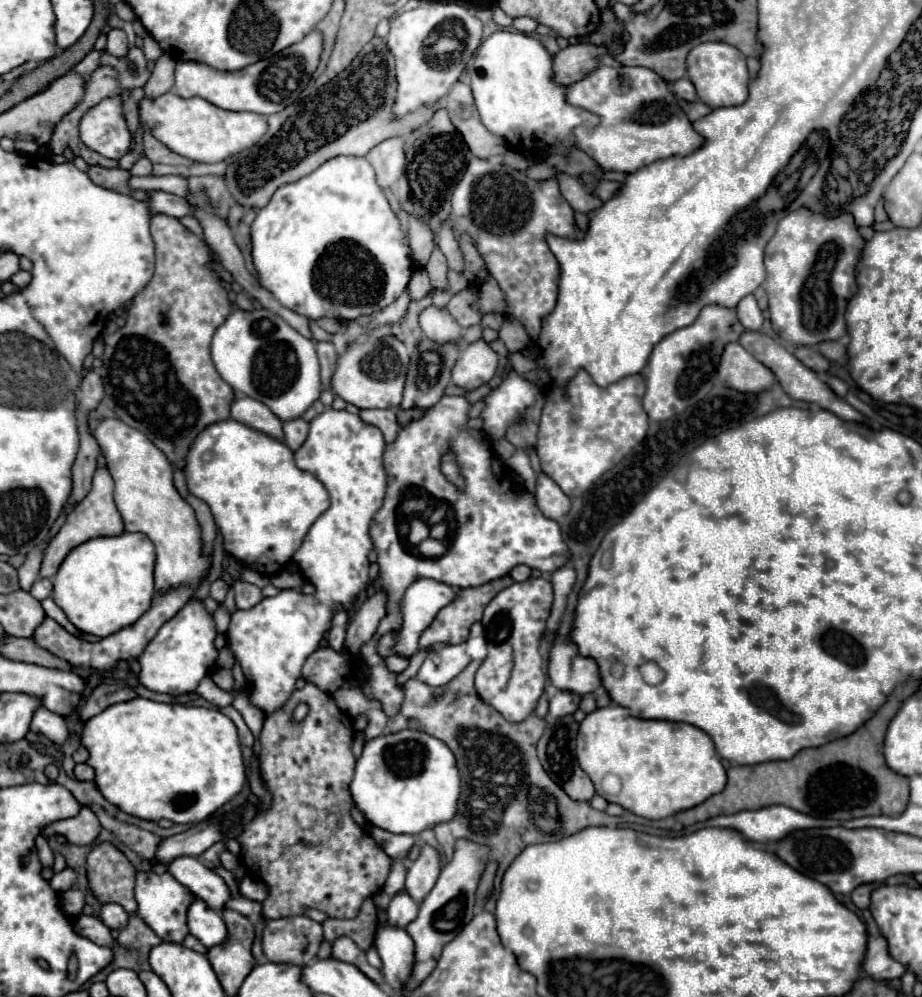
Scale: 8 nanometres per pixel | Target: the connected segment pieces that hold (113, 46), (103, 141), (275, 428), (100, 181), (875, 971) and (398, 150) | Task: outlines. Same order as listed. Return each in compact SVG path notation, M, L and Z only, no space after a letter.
M110 30L110 32L108 32L106 52L110 52L112 56L118 56L118 58L128 52L128 44L126 44L126 34L124 34L124 30Z
M120 96L102 100L80 122L82 142L102 156L122 156L120 134L124 128Z
M236 396L230 404L230 416L254 430L260 430L276 440L284 440L282 422L272 414L268 406L250 398L250 396Z
M90 166L88 168L88 176L94 184L102 186L102 188L108 188L108 190L116 190L120 194L130 194L138 200L146 198L146 192L132 192L128 188L128 178L130 178L130 172L128 170L122 170L122 168L102 168L102 166Z
M872 936L868 940L862 972L872 980L890 980L890 978L900 978L906 972L906 968L894 958L890 958L886 950L886 940L882 936Z
M394 136L384 142L380 142L376 148L368 152L368 162L376 170L376 180L382 190L388 190L394 186L394 180L402 176L406 156L404 156L404 138Z

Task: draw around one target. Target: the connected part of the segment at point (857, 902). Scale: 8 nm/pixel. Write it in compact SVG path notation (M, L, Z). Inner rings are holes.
M864 884L864 886L858 886L858 888L850 894L854 906L860 908L860 910L868 908L868 904L870 904L870 892L872 892L876 886L878 886L878 884Z

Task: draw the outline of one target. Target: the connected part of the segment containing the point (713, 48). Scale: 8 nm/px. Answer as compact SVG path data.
M704 42L694 46L688 52L686 58L688 64L688 78L696 88L698 98L710 106L710 108L720 108L720 106L738 106L744 104L748 98L748 68L746 68L746 56L740 54L734 46L726 42Z

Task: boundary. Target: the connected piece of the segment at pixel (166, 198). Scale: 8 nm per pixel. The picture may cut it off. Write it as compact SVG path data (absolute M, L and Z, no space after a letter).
M148 192L148 210L150 214L166 214L174 218L182 218L190 214L190 204L186 198L166 194L166 192Z

